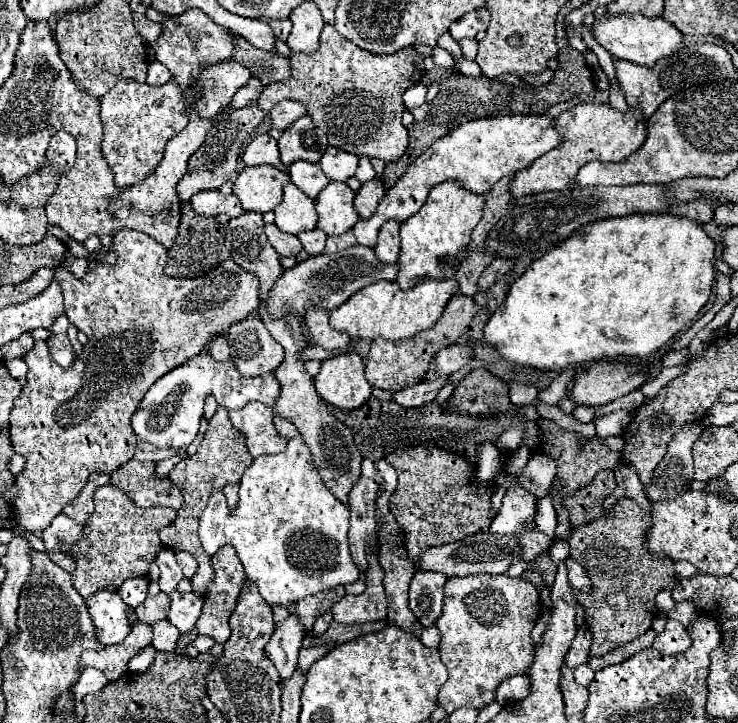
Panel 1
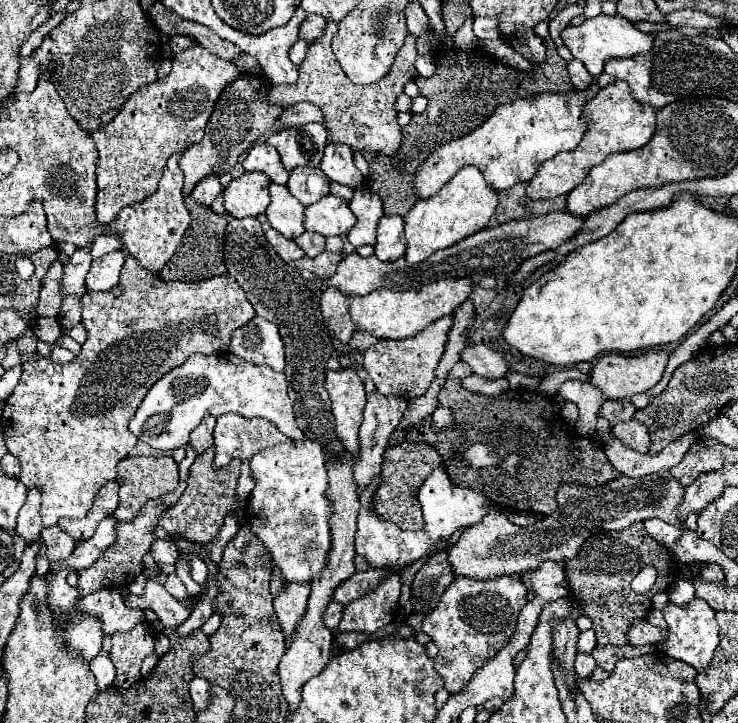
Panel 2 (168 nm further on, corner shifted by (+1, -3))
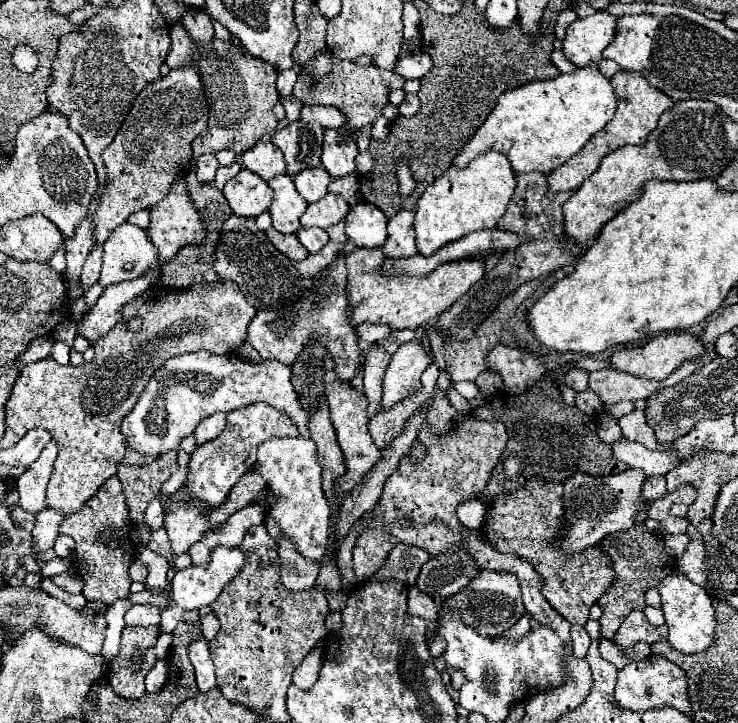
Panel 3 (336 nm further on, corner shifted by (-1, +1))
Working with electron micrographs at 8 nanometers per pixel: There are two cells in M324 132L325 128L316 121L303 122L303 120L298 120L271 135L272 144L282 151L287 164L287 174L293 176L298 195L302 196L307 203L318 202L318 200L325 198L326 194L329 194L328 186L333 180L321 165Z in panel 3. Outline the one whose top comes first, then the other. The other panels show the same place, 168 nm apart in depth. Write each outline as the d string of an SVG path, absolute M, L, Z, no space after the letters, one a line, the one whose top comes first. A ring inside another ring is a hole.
M298 120L271 135L272 144L282 151L288 175L294 177L305 168L321 166L324 132L316 121Z
M323 165L316 168L305 168L293 177L293 182L307 203L318 202L329 194L328 186L333 178L328 174Z

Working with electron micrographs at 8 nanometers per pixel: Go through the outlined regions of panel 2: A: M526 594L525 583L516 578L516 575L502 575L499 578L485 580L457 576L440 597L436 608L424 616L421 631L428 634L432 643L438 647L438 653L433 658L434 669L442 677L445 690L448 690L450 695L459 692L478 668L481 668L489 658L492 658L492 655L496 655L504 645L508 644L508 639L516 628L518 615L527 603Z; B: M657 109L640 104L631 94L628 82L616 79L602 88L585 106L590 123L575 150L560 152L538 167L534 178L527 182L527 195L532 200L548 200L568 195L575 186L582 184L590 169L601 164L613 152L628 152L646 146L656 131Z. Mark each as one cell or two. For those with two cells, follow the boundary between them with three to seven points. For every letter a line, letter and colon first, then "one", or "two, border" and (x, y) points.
A: one
B: one

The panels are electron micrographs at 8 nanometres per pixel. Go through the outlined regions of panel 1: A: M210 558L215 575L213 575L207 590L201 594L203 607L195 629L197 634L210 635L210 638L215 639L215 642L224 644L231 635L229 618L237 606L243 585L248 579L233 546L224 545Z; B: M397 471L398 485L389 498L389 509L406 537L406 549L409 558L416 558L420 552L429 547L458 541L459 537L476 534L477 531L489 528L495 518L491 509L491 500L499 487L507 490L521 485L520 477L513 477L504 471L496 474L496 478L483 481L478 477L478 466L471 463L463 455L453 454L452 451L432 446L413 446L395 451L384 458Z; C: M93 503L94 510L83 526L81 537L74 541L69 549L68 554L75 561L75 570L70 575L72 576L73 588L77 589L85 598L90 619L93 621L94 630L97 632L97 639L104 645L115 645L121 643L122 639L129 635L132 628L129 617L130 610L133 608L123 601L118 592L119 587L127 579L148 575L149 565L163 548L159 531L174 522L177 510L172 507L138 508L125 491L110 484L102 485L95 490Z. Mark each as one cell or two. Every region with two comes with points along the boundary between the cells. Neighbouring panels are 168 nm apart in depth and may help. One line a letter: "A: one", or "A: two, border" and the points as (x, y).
A: one
B: one
C: two, border (117, 590), (104, 588), (89, 594), (85, 598)

